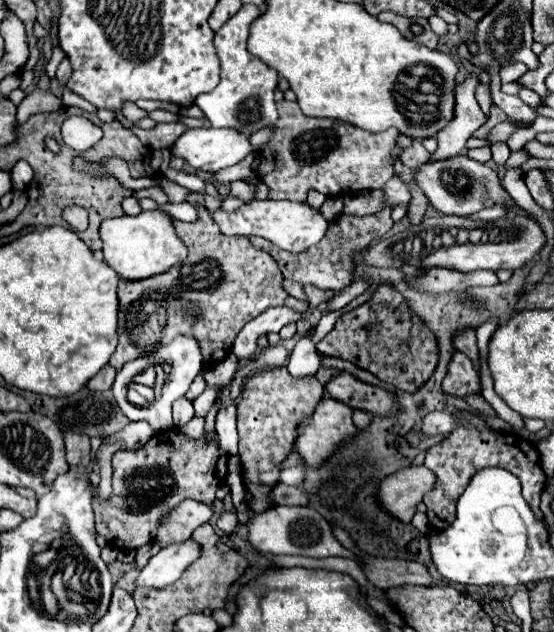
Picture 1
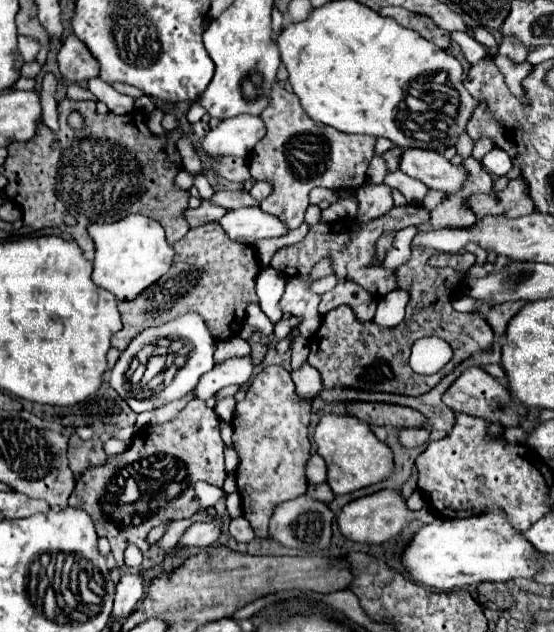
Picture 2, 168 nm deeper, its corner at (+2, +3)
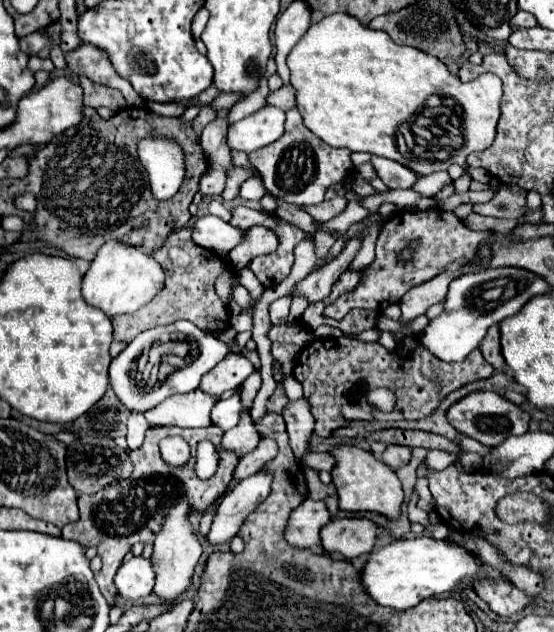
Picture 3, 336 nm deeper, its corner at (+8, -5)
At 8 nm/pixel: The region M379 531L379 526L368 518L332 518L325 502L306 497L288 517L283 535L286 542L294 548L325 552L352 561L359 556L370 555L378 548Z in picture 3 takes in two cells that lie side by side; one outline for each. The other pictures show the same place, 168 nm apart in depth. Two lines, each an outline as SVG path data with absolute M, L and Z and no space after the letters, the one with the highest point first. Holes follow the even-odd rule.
M306 497L288 517L284 539L294 548L322 552L320 534L330 519L325 502Z
M336 518L322 528L322 552L352 561L378 548L379 526L368 518Z

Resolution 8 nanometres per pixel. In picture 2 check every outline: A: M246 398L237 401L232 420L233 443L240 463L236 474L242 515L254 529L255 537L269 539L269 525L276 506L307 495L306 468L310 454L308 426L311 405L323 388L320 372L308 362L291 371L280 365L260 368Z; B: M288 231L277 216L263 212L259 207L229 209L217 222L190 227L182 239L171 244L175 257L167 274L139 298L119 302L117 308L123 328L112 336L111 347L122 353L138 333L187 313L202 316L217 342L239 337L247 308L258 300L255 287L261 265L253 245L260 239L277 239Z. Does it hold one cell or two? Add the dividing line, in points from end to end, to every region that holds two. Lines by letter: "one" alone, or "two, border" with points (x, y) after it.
A: two, border (291, 373), (290, 377), (293, 381), (296, 395), (302, 401), (311, 403)
B: two, border (217, 222), (218, 226), (231, 239), (252, 247)

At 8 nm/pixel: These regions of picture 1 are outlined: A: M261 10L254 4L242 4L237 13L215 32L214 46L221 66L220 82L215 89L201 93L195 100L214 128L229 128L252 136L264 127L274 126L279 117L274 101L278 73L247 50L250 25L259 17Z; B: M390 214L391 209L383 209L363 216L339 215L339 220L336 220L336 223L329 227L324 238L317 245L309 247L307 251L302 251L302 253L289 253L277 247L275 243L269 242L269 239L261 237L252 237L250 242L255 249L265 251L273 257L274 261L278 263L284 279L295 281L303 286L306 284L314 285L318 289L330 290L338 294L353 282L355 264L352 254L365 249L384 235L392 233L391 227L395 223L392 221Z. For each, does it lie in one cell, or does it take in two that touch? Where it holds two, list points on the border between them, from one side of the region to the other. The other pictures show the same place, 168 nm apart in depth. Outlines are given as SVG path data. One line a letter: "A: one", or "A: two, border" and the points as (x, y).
A: one
B: one

